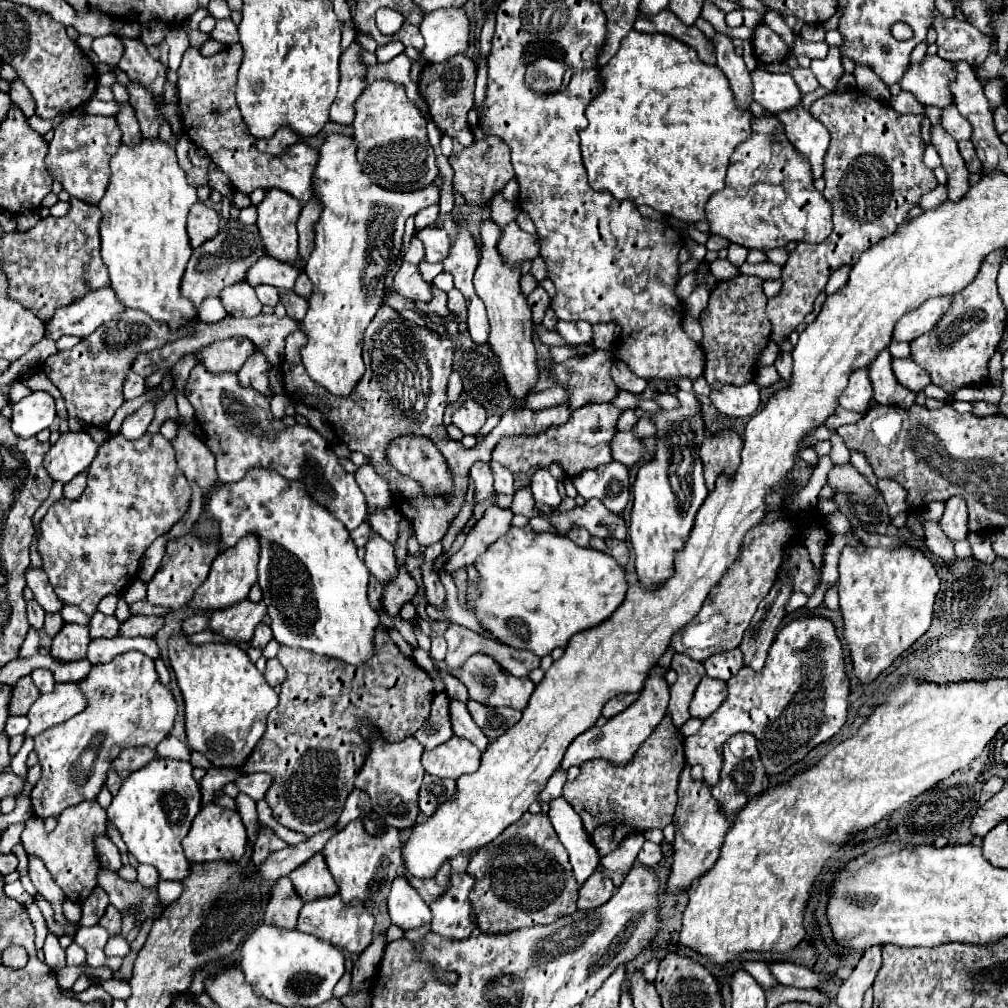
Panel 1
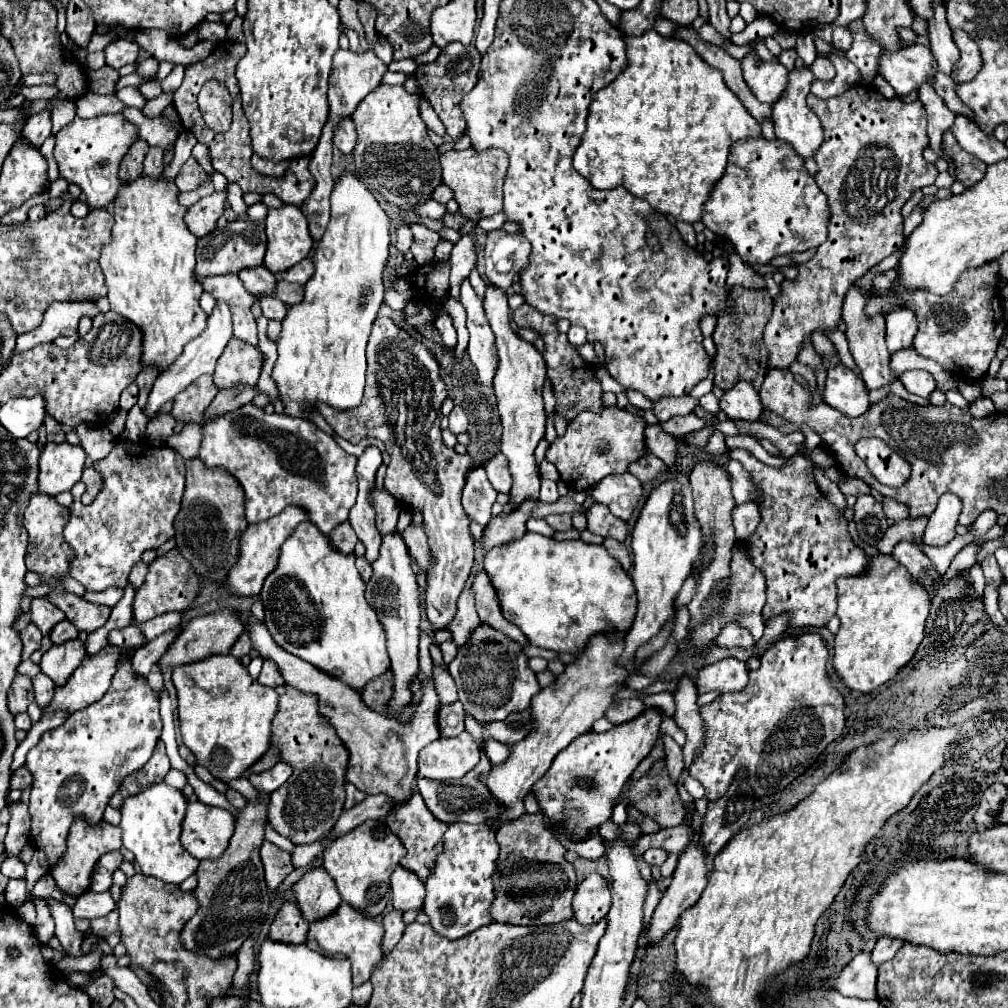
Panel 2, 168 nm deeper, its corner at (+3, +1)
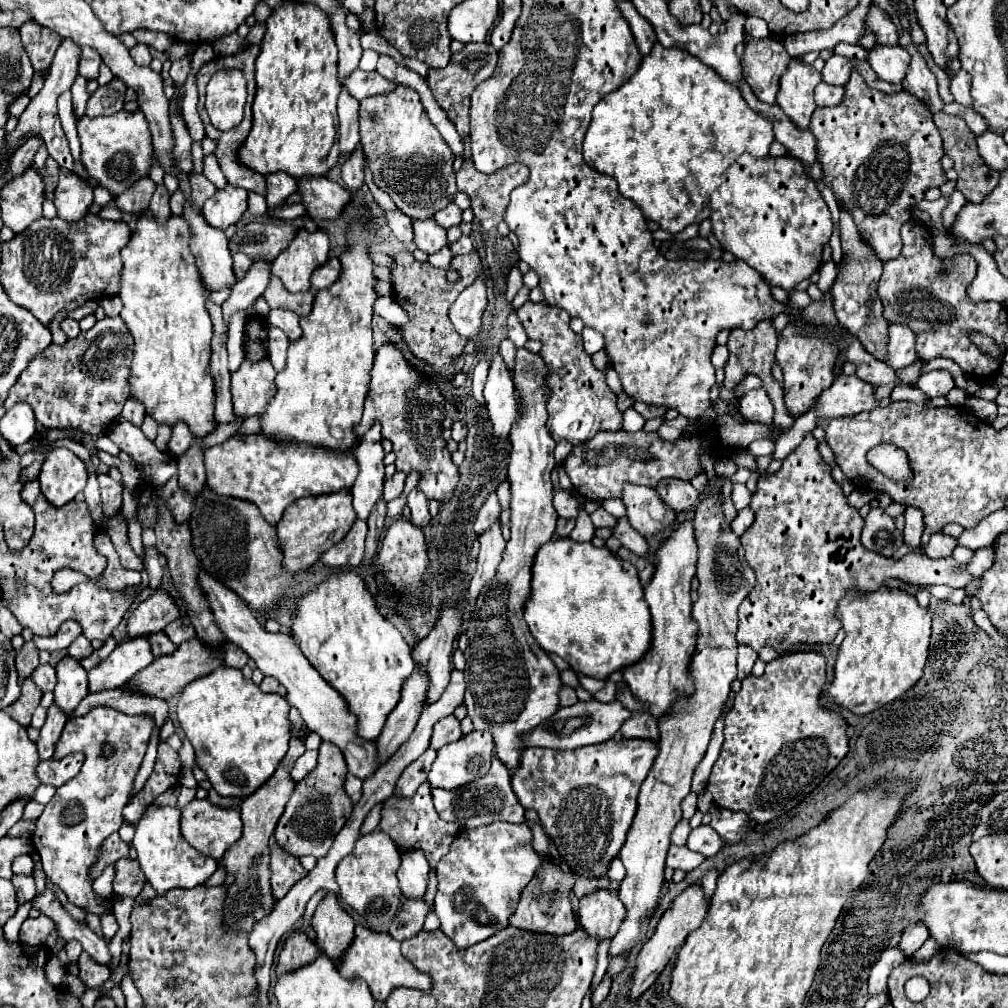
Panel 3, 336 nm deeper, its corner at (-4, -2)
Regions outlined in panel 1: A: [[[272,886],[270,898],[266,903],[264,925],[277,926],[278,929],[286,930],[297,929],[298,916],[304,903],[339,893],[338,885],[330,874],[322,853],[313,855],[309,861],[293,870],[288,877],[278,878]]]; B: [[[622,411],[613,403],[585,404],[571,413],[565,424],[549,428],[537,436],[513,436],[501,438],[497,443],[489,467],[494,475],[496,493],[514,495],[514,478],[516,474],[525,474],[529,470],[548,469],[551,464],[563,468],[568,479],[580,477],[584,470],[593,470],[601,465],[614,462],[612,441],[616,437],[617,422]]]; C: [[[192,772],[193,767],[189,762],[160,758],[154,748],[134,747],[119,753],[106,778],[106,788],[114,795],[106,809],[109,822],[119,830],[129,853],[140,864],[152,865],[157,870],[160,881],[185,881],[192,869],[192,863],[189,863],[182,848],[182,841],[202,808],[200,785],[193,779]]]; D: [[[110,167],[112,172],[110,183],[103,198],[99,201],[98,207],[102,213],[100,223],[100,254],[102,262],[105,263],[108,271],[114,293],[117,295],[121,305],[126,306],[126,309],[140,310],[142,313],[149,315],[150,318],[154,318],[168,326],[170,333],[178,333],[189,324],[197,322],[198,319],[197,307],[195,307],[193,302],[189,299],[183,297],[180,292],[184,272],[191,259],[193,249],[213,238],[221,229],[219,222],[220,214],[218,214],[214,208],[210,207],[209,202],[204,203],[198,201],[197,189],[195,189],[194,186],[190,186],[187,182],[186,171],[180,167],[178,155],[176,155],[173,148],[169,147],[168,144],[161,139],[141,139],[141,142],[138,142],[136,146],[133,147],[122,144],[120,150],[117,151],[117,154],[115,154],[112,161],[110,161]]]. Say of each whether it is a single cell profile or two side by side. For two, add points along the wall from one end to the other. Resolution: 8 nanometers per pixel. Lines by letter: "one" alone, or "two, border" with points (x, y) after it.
A: two, border (288, 876), (295, 892), (304, 902)
B: two, border (491, 459), (503, 465), (513, 475)
C: two, border (159, 756), (156, 760), (152, 760), (147, 765), (134, 771), (120, 785), (116, 795)
D: two, border (198, 201), (188, 210), (185, 223), (186, 234), (193, 248)

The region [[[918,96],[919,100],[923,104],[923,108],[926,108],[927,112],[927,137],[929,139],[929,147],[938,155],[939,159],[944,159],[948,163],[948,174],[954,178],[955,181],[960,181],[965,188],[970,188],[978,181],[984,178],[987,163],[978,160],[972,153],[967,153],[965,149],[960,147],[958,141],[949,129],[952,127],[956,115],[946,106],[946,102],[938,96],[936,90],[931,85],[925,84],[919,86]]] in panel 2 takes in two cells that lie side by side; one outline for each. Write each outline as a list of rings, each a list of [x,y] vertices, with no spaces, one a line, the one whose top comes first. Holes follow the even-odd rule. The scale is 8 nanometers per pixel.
[[[921,85],[917,91],[919,100],[927,112],[929,147],[938,155],[939,159],[944,159],[948,163],[947,172],[951,177],[955,178],[954,160],[951,160],[950,154],[944,150],[943,137],[952,127],[956,115],[946,106],[946,102],[938,96],[938,93],[931,85]]]
[[[950,131],[944,134],[943,146],[944,150],[950,154],[951,160],[954,160],[955,181],[960,181],[965,188],[970,188],[984,178],[987,163],[962,149]]]

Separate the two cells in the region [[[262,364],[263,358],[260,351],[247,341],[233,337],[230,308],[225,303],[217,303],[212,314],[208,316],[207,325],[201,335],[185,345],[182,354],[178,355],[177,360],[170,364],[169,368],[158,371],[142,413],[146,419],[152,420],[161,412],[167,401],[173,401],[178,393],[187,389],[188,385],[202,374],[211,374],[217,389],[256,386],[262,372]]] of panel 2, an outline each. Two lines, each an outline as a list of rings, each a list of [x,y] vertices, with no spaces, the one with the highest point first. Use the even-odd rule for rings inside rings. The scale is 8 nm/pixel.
[[[217,303],[212,310],[212,314],[208,316],[207,325],[201,335],[195,337],[185,345],[181,355],[178,355],[177,360],[170,364],[165,371],[158,371],[156,380],[152,384],[152,390],[147,397],[145,408],[142,408],[144,417],[152,420],[156,417],[167,401],[173,401],[183,389],[187,389],[192,381],[197,380],[202,374],[213,374],[218,358],[222,356],[228,340],[233,336],[233,326],[231,320],[231,311],[225,303]]]
[[[232,336],[216,362],[213,383],[217,389],[256,386],[262,364],[260,351],[247,341]]]

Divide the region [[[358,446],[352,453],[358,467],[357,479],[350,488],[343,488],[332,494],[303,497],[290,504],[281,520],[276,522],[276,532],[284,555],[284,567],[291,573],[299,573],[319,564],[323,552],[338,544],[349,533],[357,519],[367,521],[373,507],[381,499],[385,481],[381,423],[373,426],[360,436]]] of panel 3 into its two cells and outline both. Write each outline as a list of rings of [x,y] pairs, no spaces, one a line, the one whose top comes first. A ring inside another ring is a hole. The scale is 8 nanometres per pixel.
[[[374,421],[373,426],[360,436],[358,446],[352,453],[358,467],[357,479],[350,487],[352,506],[357,519],[367,521],[373,507],[381,499],[385,481],[381,423]]]
[[[350,488],[296,500],[288,506],[281,520],[276,522],[276,532],[284,555],[284,567],[291,573],[299,573],[317,566],[321,554],[343,540],[356,520]]]

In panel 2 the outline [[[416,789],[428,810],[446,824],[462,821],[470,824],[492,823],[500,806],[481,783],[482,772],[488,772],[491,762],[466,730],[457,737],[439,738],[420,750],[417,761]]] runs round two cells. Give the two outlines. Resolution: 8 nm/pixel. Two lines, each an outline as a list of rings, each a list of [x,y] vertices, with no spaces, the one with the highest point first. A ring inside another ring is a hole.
[[[466,730],[457,737],[439,738],[420,750],[417,778],[458,780],[478,765],[481,747]]]
[[[483,751],[480,753],[481,758],[476,768],[458,780],[436,781],[425,779],[424,777],[417,778],[416,789],[419,795],[423,797],[428,810],[439,821],[446,824],[457,823],[457,821],[481,824],[492,823],[492,819],[497,817],[500,806],[492,798],[492,794],[490,794],[487,787],[480,780],[482,772],[488,772],[490,770],[491,762]]]

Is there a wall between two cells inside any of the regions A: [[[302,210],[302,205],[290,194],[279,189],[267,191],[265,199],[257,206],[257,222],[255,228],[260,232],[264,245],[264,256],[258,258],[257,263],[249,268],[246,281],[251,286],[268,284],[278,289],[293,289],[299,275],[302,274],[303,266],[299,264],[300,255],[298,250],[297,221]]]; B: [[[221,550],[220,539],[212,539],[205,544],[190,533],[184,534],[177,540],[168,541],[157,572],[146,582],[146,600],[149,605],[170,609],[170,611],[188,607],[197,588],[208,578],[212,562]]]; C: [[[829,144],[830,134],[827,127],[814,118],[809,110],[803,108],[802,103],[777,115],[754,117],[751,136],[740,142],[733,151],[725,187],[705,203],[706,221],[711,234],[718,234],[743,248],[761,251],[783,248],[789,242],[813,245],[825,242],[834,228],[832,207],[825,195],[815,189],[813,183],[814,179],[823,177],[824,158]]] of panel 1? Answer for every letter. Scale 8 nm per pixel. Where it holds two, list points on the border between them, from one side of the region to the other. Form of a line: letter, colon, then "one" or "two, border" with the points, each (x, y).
A: two, border (265, 253), (278, 261), (298, 264)
B: one
C: two, border (776, 115), (788, 141), (808, 162), (814, 178)

